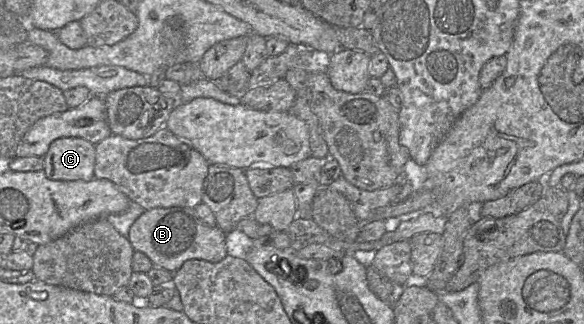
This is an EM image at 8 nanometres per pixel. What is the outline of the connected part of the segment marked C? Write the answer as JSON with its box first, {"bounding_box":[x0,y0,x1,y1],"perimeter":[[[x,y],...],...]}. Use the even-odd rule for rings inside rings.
{"bounding_box":[43,137,95,181],"perimeter":[[[78,137],[53,141],[43,157],[43,171],[50,180],[90,181],[94,178],[95,145]]]}

